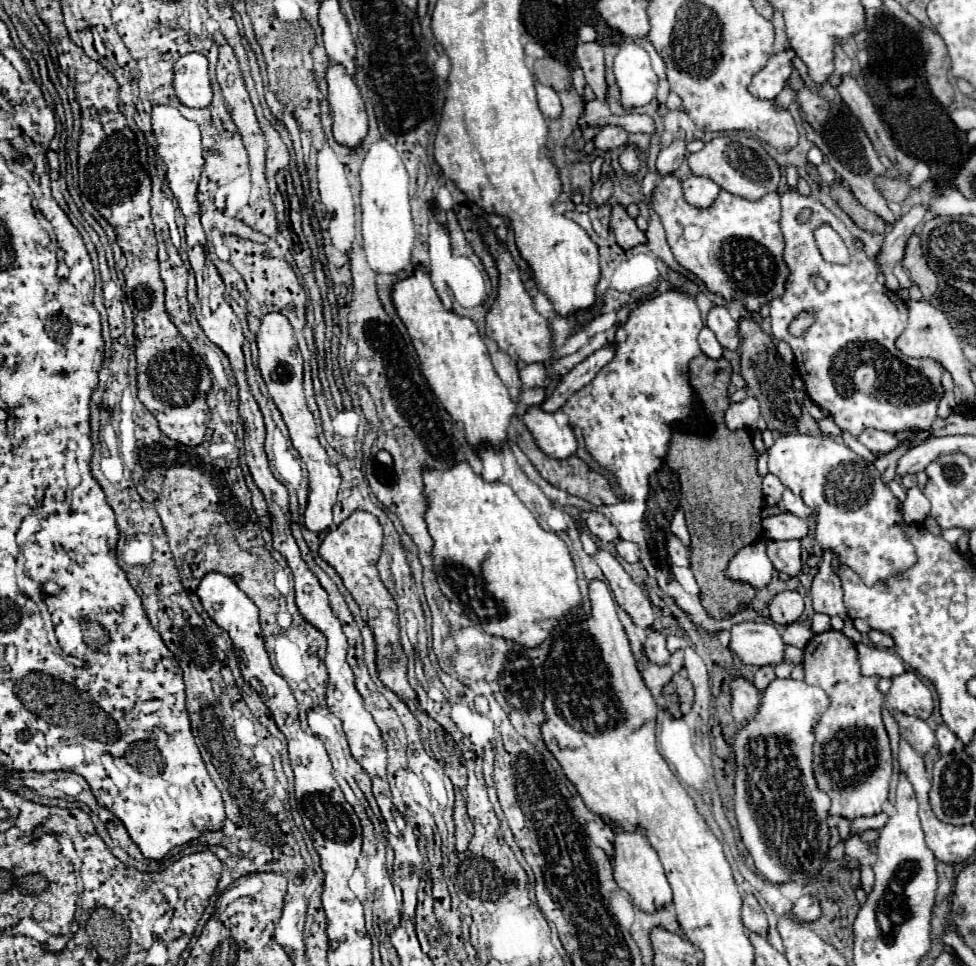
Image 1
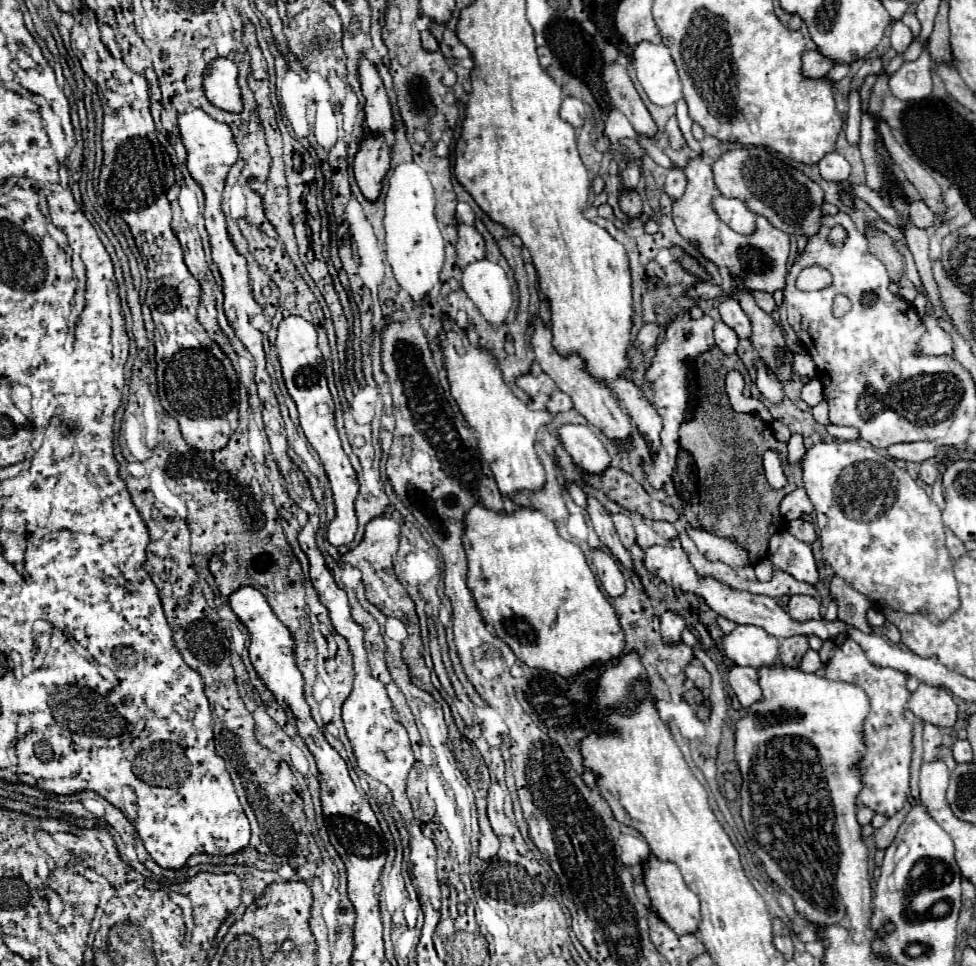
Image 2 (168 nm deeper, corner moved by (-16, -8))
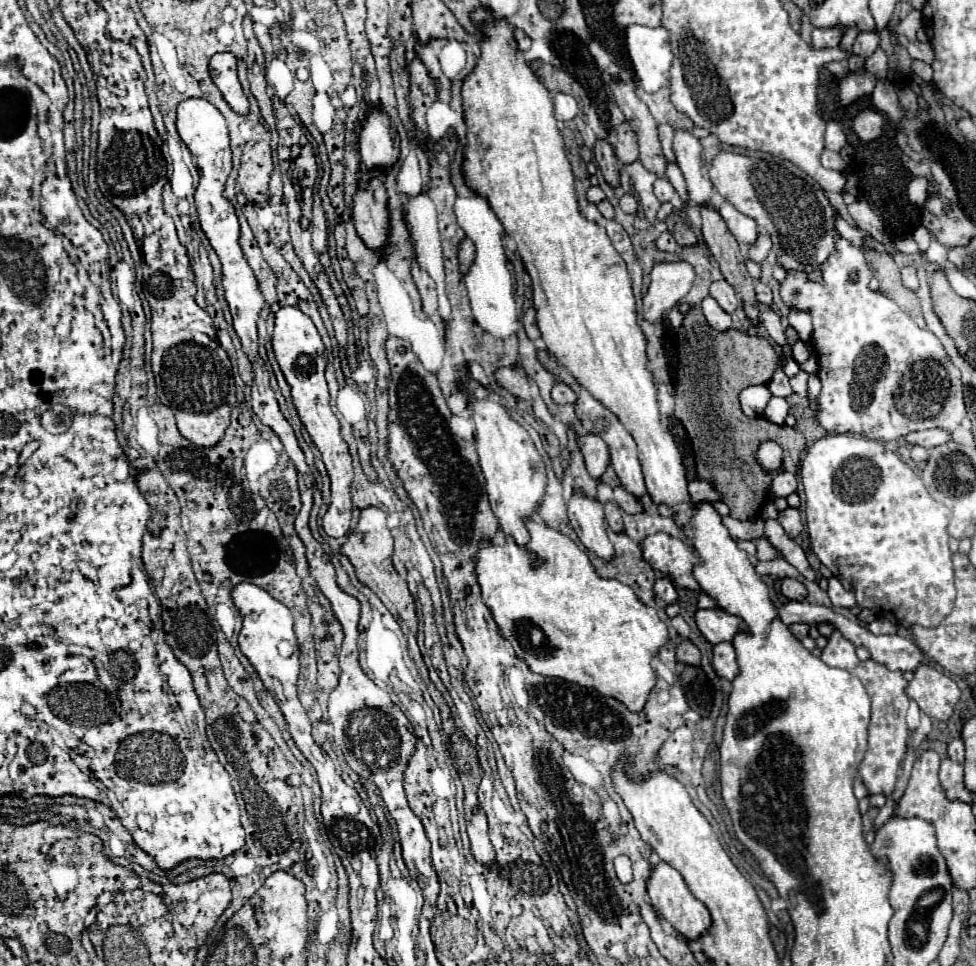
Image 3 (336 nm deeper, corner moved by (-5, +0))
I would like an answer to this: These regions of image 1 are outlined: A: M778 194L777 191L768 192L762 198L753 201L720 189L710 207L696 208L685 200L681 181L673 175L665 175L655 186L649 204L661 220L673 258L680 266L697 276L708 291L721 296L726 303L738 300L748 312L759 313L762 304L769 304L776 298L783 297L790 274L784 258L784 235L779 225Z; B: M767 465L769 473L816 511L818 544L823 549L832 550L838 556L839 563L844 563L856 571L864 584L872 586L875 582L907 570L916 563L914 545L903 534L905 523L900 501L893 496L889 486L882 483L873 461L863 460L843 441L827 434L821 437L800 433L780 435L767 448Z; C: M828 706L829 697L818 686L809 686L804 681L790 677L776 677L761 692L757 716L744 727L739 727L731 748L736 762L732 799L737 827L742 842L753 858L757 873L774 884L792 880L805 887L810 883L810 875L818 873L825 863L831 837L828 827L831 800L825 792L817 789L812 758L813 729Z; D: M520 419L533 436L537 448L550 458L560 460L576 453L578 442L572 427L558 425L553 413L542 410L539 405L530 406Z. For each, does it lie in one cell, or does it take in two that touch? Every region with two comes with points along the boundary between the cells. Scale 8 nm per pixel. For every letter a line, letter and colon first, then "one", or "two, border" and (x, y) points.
A: one
B: one
C: one
D: one

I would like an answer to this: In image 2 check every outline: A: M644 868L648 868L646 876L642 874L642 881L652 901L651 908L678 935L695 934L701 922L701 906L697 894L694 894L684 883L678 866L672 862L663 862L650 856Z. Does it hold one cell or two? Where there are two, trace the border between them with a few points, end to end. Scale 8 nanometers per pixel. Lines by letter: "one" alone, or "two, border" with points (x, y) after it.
A: one

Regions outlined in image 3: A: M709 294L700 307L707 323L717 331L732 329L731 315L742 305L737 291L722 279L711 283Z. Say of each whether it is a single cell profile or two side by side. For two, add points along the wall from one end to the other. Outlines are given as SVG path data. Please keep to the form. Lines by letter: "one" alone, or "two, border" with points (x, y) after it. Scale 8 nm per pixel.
A: two, border (709, 295), (720, 305), (730, 315)

